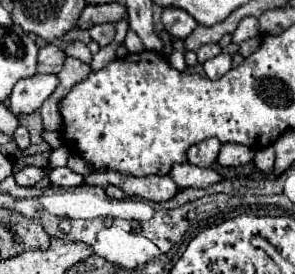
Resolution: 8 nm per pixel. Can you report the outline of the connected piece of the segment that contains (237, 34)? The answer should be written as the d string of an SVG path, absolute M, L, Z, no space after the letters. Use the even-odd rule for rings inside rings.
M246 17L246 19L240 21L238 29L234 31L234 35L232 35L232 43L242 43L242 41L252 39L252 37L256 37L256 35L260 35L258 19L256 19L256 17Z

